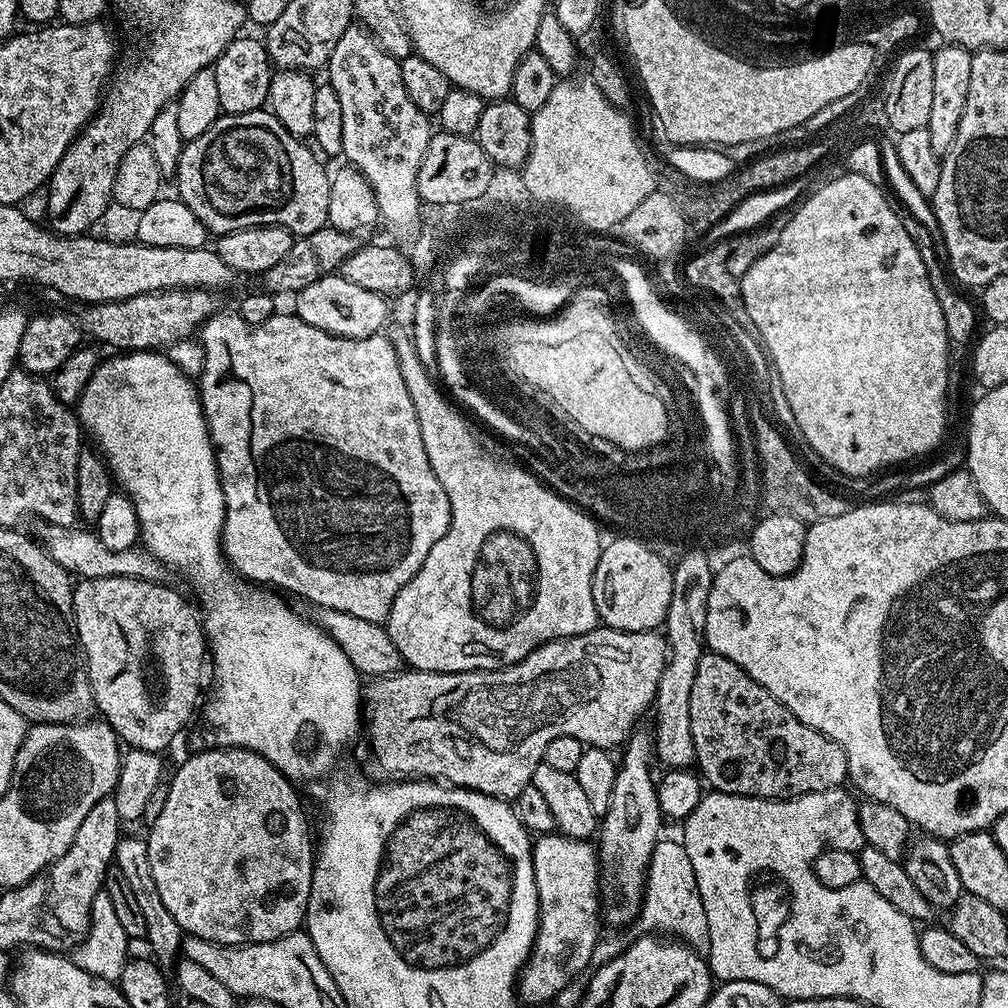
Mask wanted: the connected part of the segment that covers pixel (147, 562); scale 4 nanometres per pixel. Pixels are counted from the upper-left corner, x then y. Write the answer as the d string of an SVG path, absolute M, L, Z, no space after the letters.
M41 523L39 543L48 552L50 558L62 566L64 571L80 580L90 578L138 578L139 580L159 581L161 579L162 565L159 560L155 560L147 550L137 546L130 550L106 550L102 542L96 536L95 531L88 532L84 526L58 526L57 524Z

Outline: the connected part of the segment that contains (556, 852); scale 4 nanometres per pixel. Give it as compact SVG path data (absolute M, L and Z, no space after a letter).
M558 832L535 837L532 845L534 882L538 888L540 917L532 953L520 969L518 996L528 1004L555 1001L556 995L589 967L597 940L602 935L598 848L588 840L571 840Z

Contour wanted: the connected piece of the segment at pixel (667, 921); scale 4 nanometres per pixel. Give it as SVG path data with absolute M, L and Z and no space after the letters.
M662 838L654 848L648 864L647 882L644 887L643 906L633 923L635 935L665 934L676 937L699 952L709 948L709 927L706 910L703 909L701 894L698 893L697 879L690 856L679 840Z

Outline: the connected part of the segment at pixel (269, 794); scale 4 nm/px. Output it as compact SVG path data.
M209 747L209 752L200 752L192 756L167 781L168 793L166 806L162 806L162 814L147 829L148 853L150 854L150 870L154 874L154 886L158 886L158 894L174 914L174 922L183 928L185 933L198 938L213 940L219 944L257 944L282 938L286 934L297 931L305 923L310 902L310 886L312 885L312 865L314 863L314 840L308 833L308 820L300 809L300 796L295 792L293 781L276 769L266 758L257 752L248 752L244 748Z

